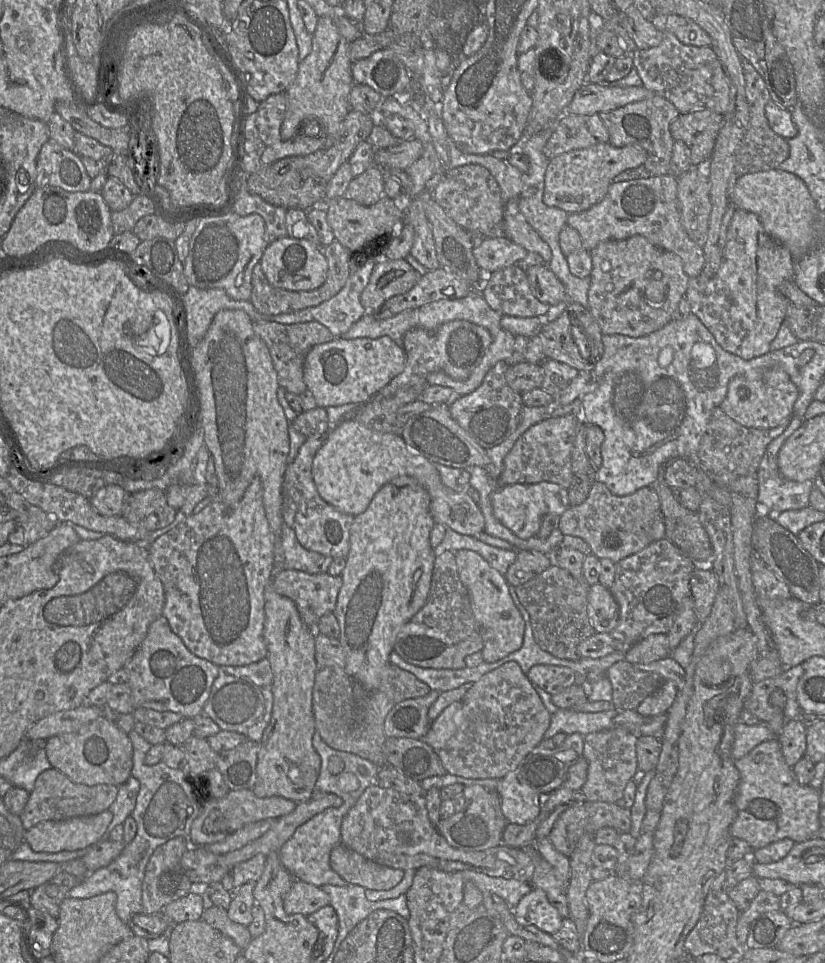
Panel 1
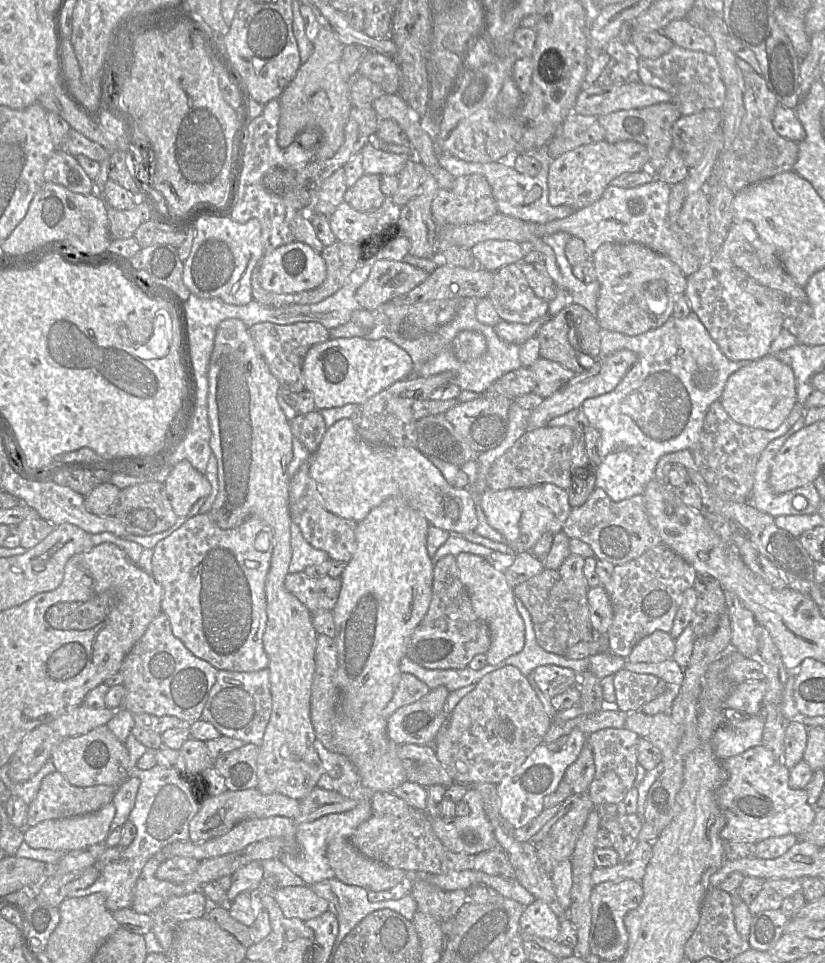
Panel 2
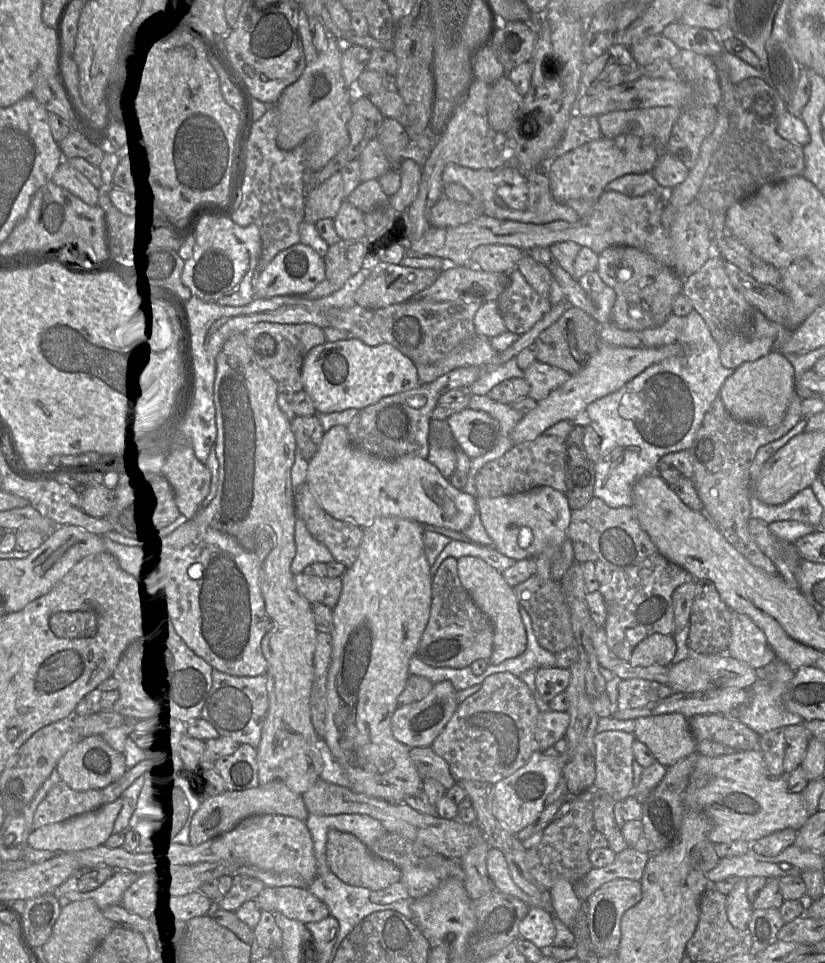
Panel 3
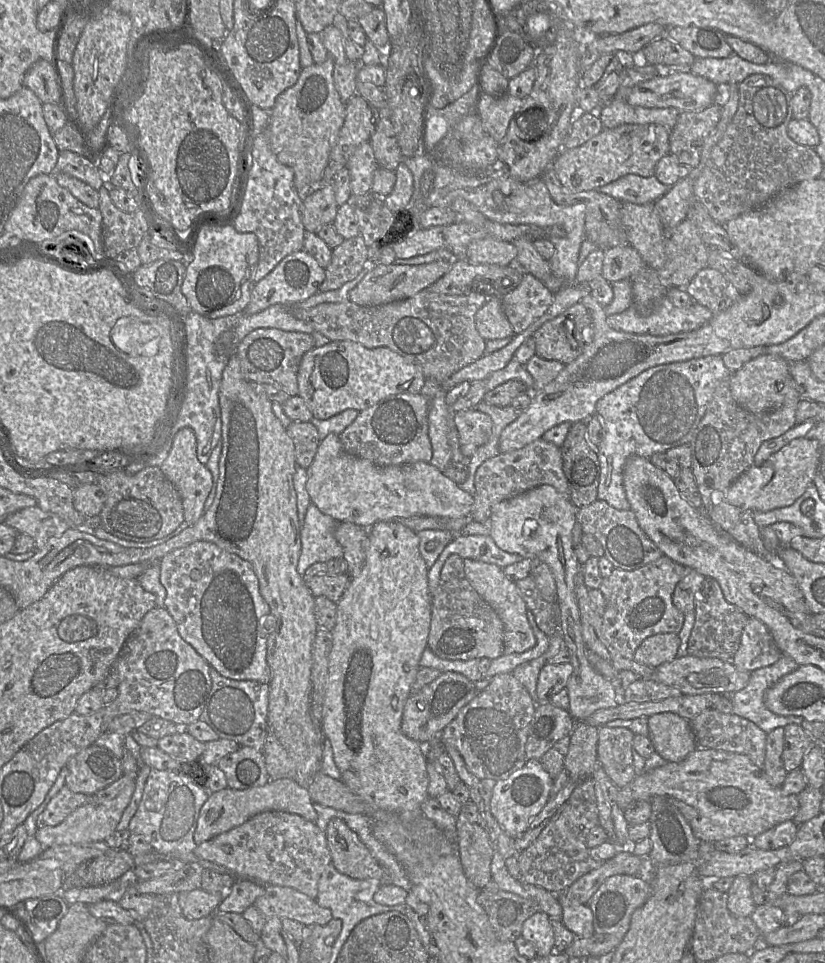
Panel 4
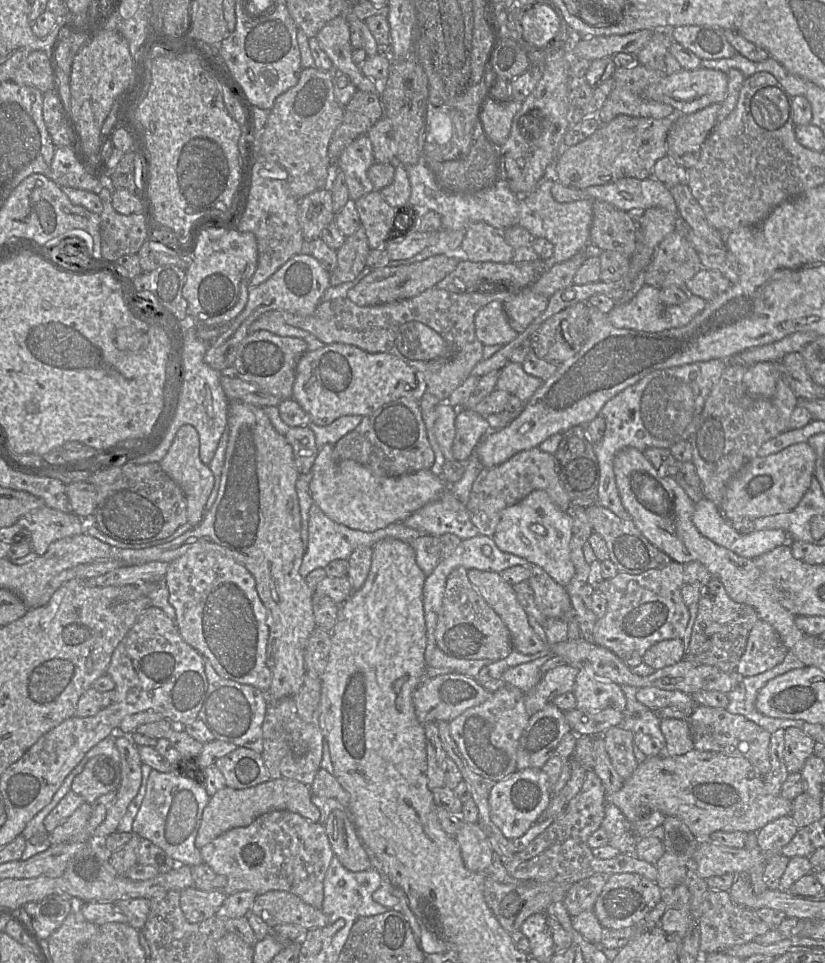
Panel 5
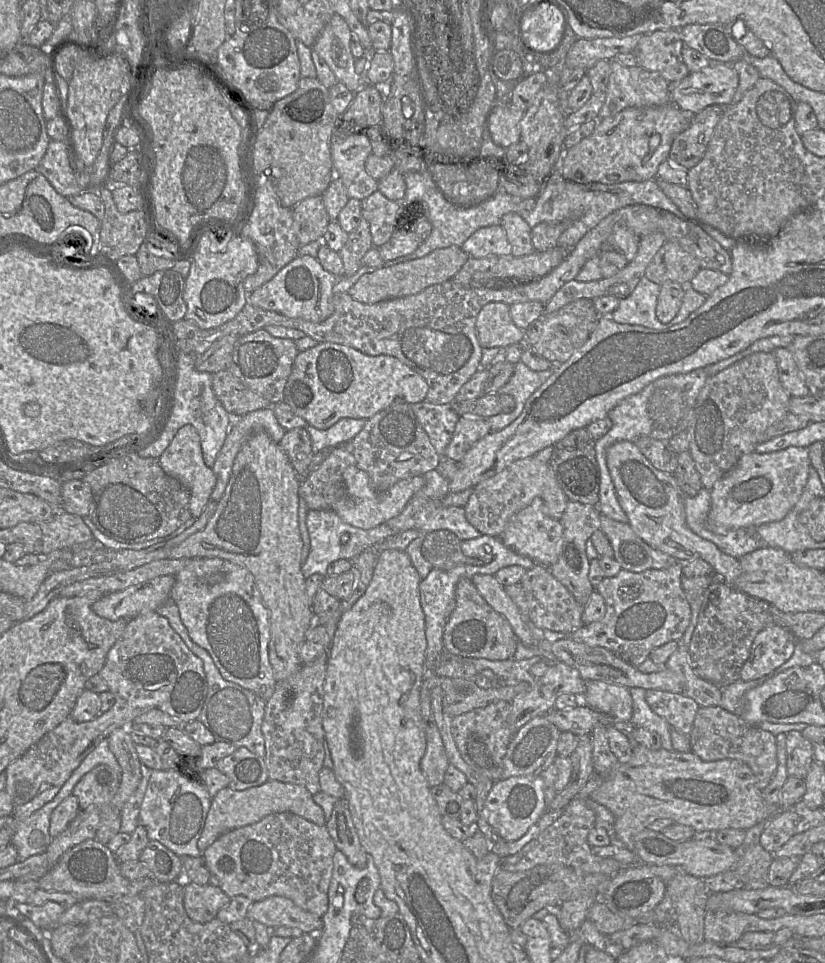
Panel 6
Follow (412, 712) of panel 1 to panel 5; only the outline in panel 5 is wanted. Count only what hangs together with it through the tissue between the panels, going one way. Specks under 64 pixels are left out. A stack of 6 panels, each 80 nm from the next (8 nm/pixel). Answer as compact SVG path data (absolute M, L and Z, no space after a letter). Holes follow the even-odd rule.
M451 672L421 682L413 694L413 704L416 717L423 725L428 722L450 722L465 710L485 702L490 694L475 678Z

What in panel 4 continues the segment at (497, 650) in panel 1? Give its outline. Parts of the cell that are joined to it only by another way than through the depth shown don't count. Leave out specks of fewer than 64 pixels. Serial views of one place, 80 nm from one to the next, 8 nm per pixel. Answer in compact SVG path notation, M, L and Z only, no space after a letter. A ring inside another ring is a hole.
M463 559L467 579L478 594L495 611L504 625L504 654L523 653L536 645L536 638L527 620L527 607L516 583L511 581L498 565L473 559Z

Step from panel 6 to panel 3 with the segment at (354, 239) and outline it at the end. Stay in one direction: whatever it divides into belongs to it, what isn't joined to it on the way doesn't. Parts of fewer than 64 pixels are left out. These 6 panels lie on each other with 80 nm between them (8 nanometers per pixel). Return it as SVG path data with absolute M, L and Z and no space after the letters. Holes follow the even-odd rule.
M340 240L329 246L323 261L325 278L304 295L307 299L321 299L340 290L349 278L372 262L372 254L364 240Z

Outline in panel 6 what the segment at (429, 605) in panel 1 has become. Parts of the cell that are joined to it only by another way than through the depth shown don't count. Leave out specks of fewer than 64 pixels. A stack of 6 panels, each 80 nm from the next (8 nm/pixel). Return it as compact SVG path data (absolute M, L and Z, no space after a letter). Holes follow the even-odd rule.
M460 579L456 585L455 596L455 607L443 630L445 652L464 658L483 658L494 661L512 659L518 639L510 623L485 601L472 580Z

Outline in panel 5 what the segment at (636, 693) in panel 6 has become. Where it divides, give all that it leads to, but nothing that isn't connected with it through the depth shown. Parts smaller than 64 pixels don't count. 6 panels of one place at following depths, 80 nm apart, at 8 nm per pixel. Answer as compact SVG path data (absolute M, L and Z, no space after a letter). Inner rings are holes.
M622 685L621 689L625 694L627 704L624 719L616 727L629 730L634 734L642 732L656 738L660 742L661 754L663 754L666 740L660 728L661 718L656 712L637 700L637 687Z

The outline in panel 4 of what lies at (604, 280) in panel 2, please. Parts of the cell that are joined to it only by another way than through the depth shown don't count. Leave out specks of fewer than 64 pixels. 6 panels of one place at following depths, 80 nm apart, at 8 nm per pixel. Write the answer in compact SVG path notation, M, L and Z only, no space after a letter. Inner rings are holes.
M630 245L604 250L601 276L609 283L630 280L632 305L642 315L652 312L668 290L661 284L657 270L647 266Z

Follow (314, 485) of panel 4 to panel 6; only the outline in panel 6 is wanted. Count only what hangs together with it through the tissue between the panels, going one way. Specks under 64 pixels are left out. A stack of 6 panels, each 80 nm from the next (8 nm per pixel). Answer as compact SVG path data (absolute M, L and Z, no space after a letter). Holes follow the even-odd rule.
M349 466L343 473L346 495L335 505L334 512L346 523L361 529L372 529L385 524L398 516L410 499L424 486L425 477L415 476L401 480L384 492L377 492L372 487L368 474L355 466Z

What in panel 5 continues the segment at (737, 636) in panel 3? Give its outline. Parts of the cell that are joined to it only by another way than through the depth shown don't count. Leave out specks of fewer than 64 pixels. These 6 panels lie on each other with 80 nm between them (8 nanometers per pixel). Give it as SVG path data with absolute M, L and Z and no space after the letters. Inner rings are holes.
M759 620L749 633L745 652L735 671L743 677L755 676L780 664L787 653L775 629Z

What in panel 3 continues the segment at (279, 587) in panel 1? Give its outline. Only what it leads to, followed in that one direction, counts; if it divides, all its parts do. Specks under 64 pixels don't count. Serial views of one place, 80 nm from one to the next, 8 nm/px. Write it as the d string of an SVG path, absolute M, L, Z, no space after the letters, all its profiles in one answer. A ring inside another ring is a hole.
M299 573L294 575L294 583L298 593L311 604L322 603L334 608L342 591L341 577L319 577Z

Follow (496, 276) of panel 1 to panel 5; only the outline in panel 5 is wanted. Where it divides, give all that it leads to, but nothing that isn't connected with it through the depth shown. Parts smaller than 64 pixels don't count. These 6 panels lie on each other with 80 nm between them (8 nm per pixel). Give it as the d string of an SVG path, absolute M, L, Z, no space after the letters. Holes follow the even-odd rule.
M526 287L514 293L503 305L510 325L521 333L546 310L548 302L547 297Z

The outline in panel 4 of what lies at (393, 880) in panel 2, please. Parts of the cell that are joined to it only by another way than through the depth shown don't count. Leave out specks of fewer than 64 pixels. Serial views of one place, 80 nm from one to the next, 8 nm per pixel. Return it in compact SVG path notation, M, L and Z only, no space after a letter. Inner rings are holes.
M333 818L325 833L331 863L340 873L358 880L377 879L381 885L391 883L386 870L343 820Z

